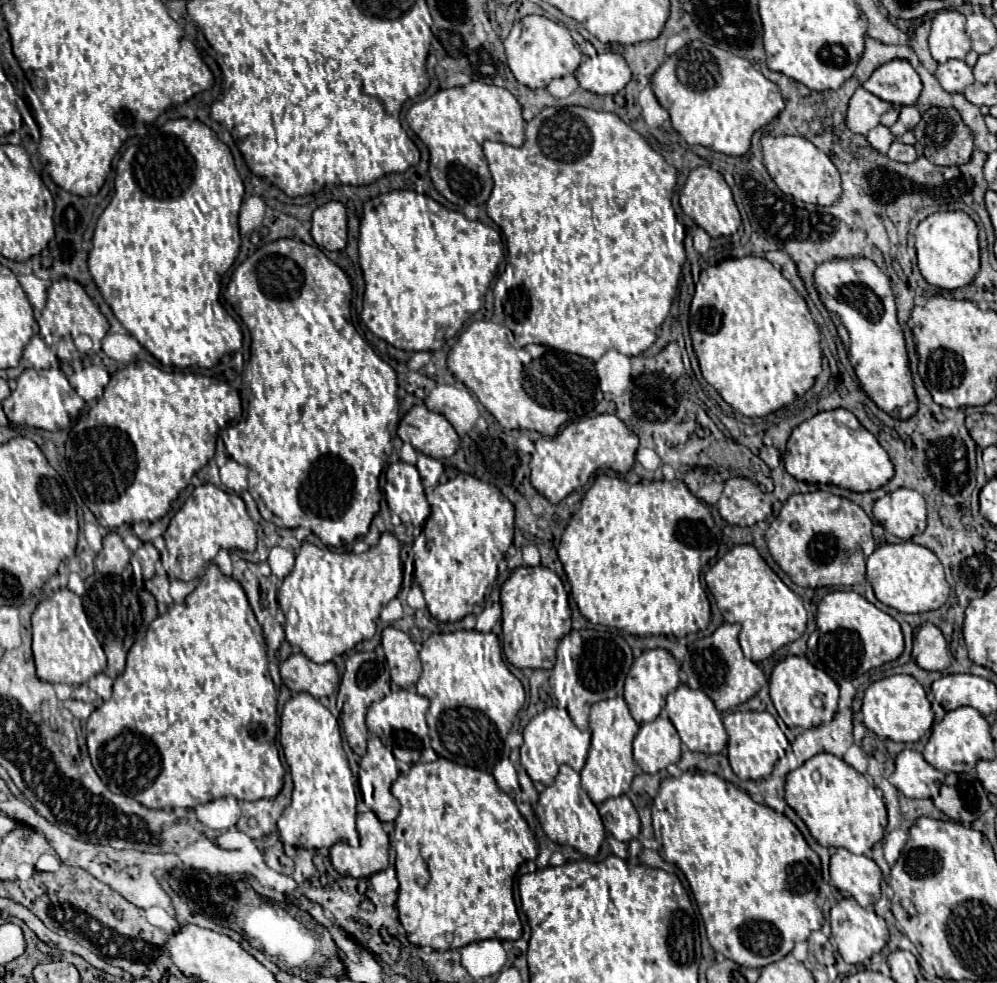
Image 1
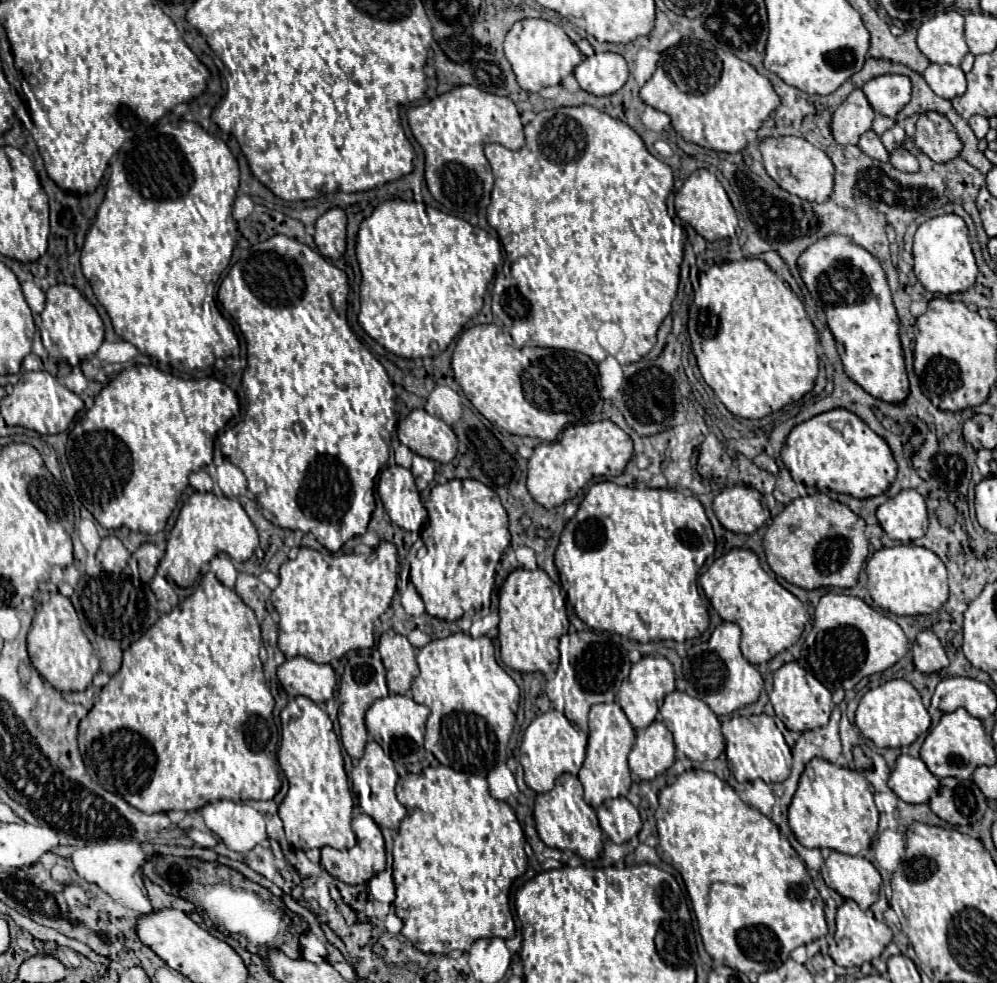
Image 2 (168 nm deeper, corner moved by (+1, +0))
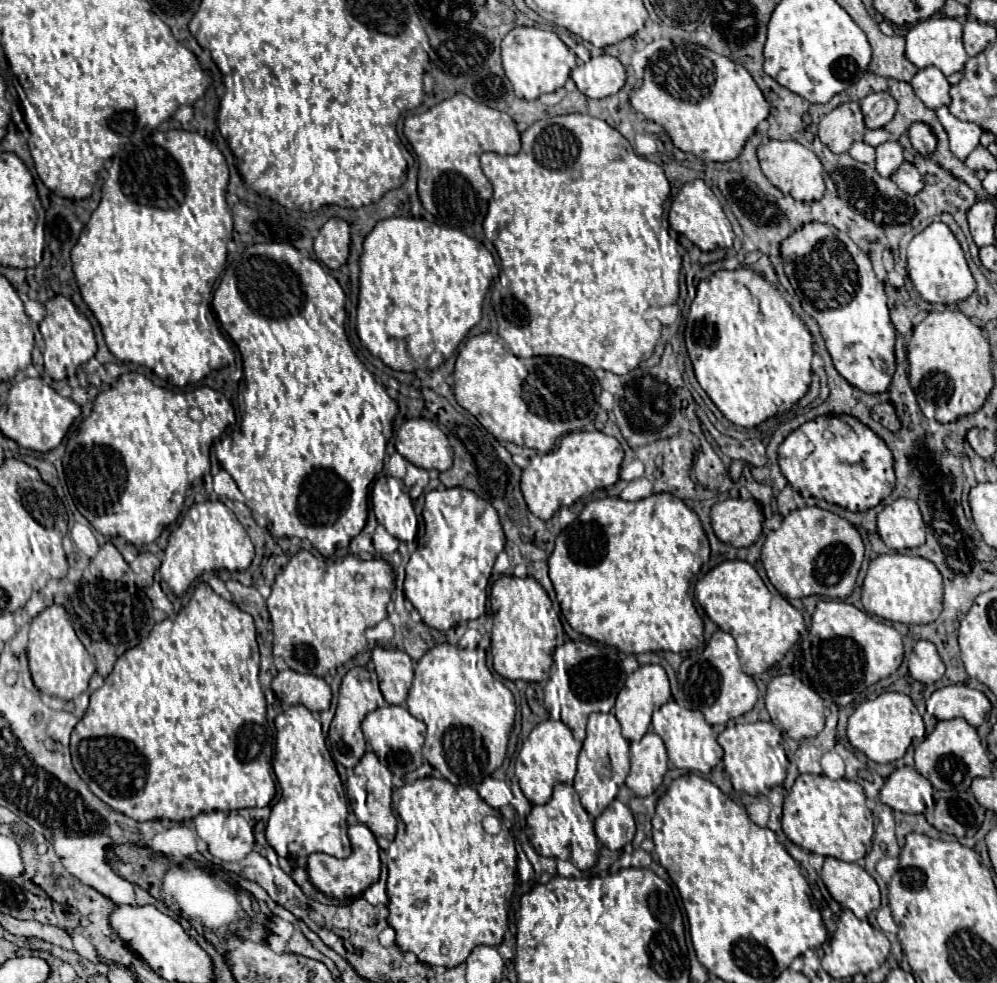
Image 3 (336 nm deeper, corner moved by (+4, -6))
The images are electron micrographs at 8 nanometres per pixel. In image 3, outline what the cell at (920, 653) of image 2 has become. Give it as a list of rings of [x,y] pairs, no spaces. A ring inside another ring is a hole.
[[[918,640],[912,648],[908,660],[910,676],[922,684],[934,684],[944,676],[944,664],[938,656],[938,650],[928,640]]]

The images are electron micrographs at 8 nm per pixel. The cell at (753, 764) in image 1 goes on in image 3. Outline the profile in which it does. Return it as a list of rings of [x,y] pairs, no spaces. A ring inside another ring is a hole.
[[[730,722],[726,726],[726,730],[718,736],[718,744],[724,748],[722,762],[724,770],[730,774],[734,790],[742,790],[746,794],[756,796],[784,782],[788,760],[780,740],[780,733],[774,732],[770,722],[754,722],[754,724]]]

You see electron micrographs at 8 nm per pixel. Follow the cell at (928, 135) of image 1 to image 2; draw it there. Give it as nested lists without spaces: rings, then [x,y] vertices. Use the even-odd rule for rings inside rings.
[[[925,112],[919,116],[915,146],[935,162],[953,160],[961,152],[961,140],[955,128],[939,112]]]

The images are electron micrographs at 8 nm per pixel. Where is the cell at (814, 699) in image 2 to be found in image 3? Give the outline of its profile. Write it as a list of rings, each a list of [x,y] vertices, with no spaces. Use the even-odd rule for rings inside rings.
[[[780,674],[772,678],[766,690],[766,708],[772,722],[794,740],[816,736],[824,728],[824,700],[792,674]]]

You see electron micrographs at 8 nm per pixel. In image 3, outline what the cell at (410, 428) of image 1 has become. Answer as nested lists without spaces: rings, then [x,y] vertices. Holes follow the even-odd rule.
[[[412,418],[404,422],[396,434],[396,450],[424,470],[448,470],[452,466],[454,450],[446,434],[436,422],[426,418]]]

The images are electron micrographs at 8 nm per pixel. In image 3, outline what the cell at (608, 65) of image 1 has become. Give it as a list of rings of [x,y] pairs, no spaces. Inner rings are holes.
[[[602,54],[590,58],[584,64],[578,64],[572,70],[572,80],[588,98],[606,98],[616,94],[624,86],[626,72],[618,58]]]

